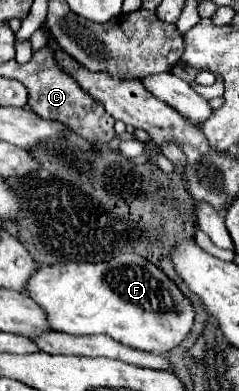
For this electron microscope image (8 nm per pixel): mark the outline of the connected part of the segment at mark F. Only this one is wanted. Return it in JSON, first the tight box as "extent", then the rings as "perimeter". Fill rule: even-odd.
{"extent":[24,254,194,354],"perimeter":[[[120,254],[114,260],[100,264],[68,262],[58,266],[40,266],[28,278],[24,294],[38,302],[54,330],[68,334],[108,334],[130,348],[152,354],[170,352],[174,346],[178,346],[194,322],[194,308],[190,300],[182,296],[176,284],[162,270],[138,254]]]}

